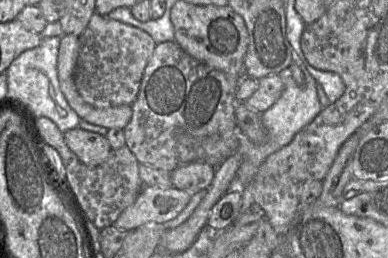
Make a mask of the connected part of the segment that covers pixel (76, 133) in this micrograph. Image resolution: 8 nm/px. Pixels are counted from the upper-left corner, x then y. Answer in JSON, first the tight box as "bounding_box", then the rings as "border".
{"bounding_box":[63,126,112,166],"border":[[[79,126],[64,132],[63,135],[69,149],[87,166],[100,165],[112,150],[106,136],[84,130]]]}

